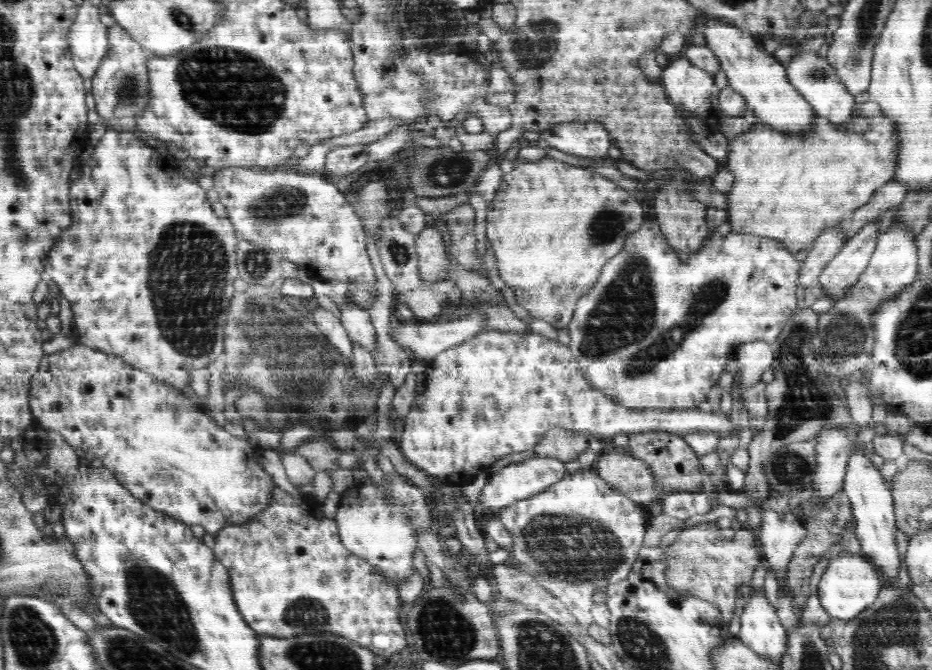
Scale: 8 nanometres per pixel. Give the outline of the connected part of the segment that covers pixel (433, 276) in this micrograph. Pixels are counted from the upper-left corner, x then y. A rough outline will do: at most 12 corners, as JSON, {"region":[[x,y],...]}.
{"region":[[426,226],[415,243],[420,277],[439,281],[451,264],[442,235]]}

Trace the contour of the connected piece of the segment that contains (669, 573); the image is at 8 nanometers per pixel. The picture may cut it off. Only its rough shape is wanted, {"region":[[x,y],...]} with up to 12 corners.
{"region":[[715,522],[682,528],[664,575],[732,620],[761,562],[756,535]]}

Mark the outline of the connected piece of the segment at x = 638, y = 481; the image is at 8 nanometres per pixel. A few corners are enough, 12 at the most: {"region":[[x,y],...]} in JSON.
{"region":[[608,445],[594,468],[612,488],[646,506],[657,494],[650,470]]}

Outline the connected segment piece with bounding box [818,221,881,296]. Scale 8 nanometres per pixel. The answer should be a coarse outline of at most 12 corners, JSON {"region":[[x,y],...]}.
{"region":[[878,221],[848,238],[818,278],[825,296],[842,296],[870,262]]}

